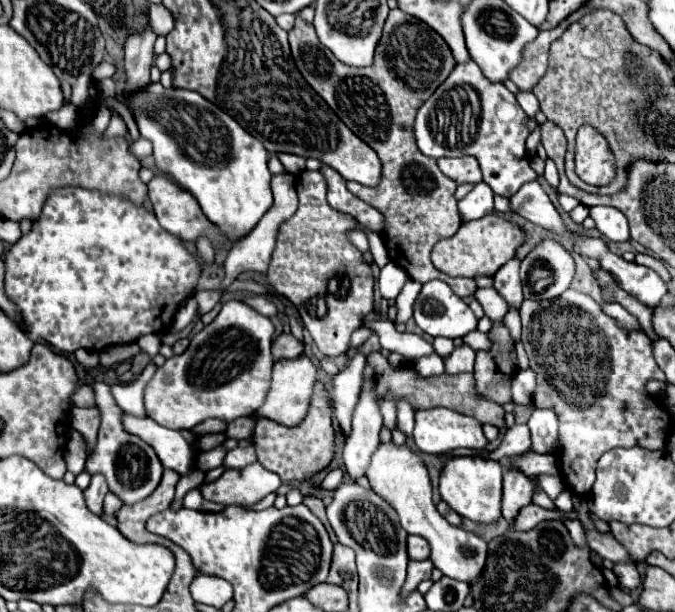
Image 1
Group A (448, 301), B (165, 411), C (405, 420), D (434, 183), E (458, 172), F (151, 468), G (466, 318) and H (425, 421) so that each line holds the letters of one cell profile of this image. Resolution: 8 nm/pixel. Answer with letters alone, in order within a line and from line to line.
A G
B
C
D
E
F
H

